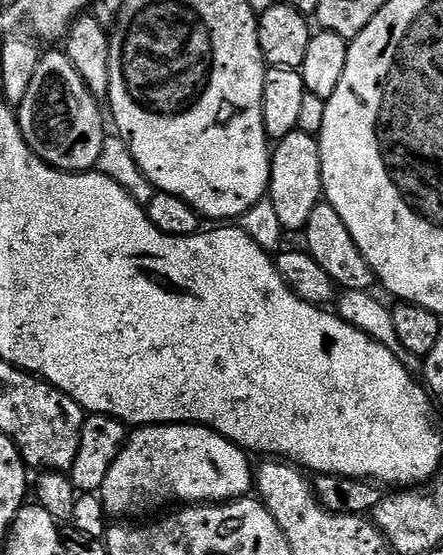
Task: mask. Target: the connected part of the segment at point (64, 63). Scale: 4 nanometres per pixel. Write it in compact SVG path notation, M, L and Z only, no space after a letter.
M62 49L51 50L42 55L37 64L37 68L33 72L33 80L29 84L29 92L25 92L25 100L21 100L21 104L17 107L17 117L19 119L19 127L23 133L23 138L29 144L29 148L40 158L46 166L51 167L53 170L61 170L64 172L91 172L95 170L97 160L101 156L101 144L105 137L103 131L103 118L105 122L105 114L99 111L101 106L100 99L94 98L89 92L89 88L85 88L85 80L81 80L81 72L77 72L77 68L73 68L73 64L67 59L66 53Z

